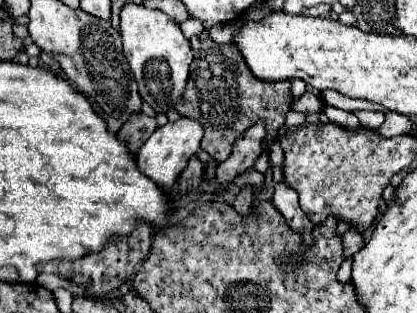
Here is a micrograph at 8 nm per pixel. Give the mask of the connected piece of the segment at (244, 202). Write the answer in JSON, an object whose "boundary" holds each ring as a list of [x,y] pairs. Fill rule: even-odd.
{"boundary":[[[241,188],[239,196],[233,202],[233,208],[237,212],[241,212],[241,216],[249,216],[251,212],[251,204],[253,204],[253,196],[251,196],[251,188]]]}

